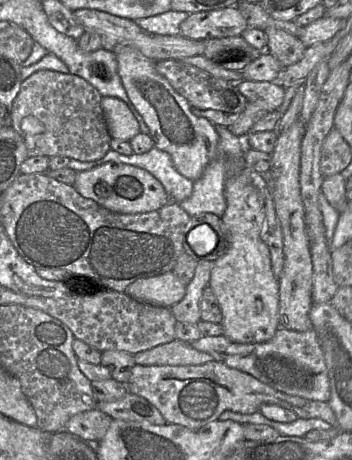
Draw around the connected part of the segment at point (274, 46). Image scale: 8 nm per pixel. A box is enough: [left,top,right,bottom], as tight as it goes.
[264,27,306,67]

